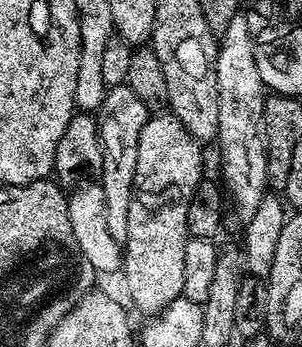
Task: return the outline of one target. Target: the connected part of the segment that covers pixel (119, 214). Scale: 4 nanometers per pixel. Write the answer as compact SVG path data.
M112 85L106 90L102 108L97 110L98 134L102 140L102 176L104 207L108 211L108 231L118 242L125 242L128 235L128 203L132 199L136 179L136 147L140 147L140 131L151 117L151 110L132 91L130 85Z

